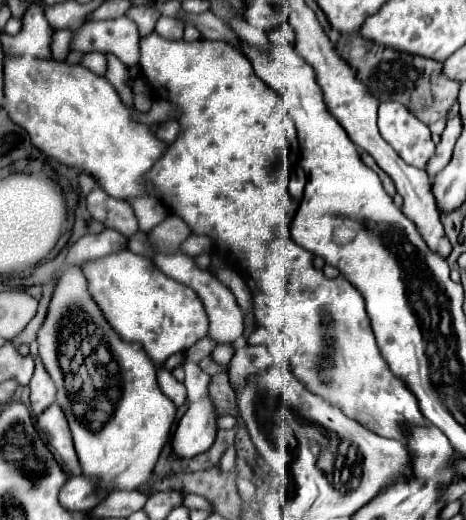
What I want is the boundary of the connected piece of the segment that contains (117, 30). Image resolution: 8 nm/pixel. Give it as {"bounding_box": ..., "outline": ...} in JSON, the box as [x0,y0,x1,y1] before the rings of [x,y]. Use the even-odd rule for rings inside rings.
{"bounding_box":[70,16,138,66],"outline":[[[126,16],[102,22],[86,22],[72,34],[70,52],[110,52],[126,66],[134,66],[138,64],[138,40],[138,28]]]}

